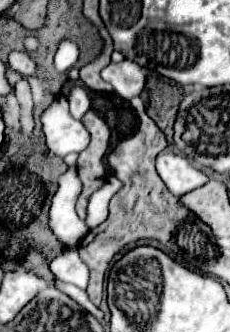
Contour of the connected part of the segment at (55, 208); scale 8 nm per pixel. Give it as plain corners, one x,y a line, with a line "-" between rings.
70,166
58,178
58,190
50,204
50,230
64,248
76,248
76,244
80,244
82,236
86,236
88,232
84,220
80,220
74,210
78,192
78,174
76,168

